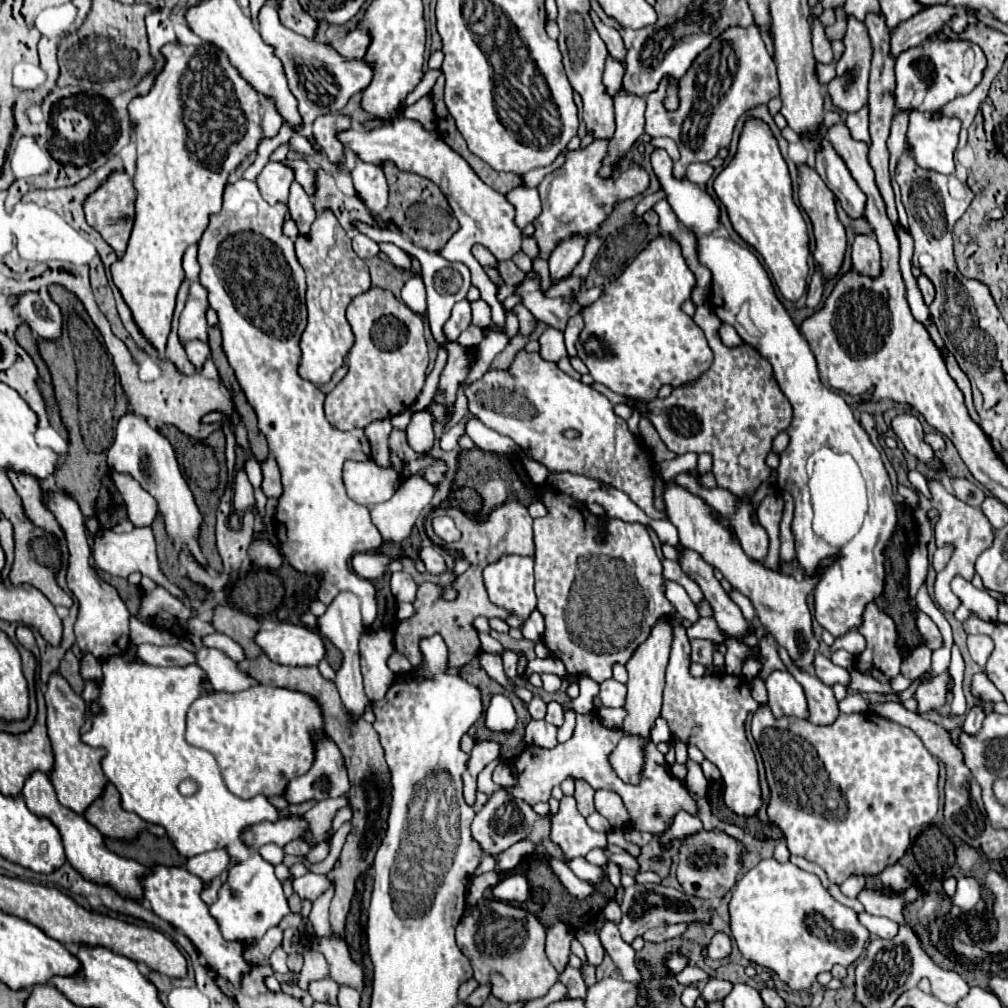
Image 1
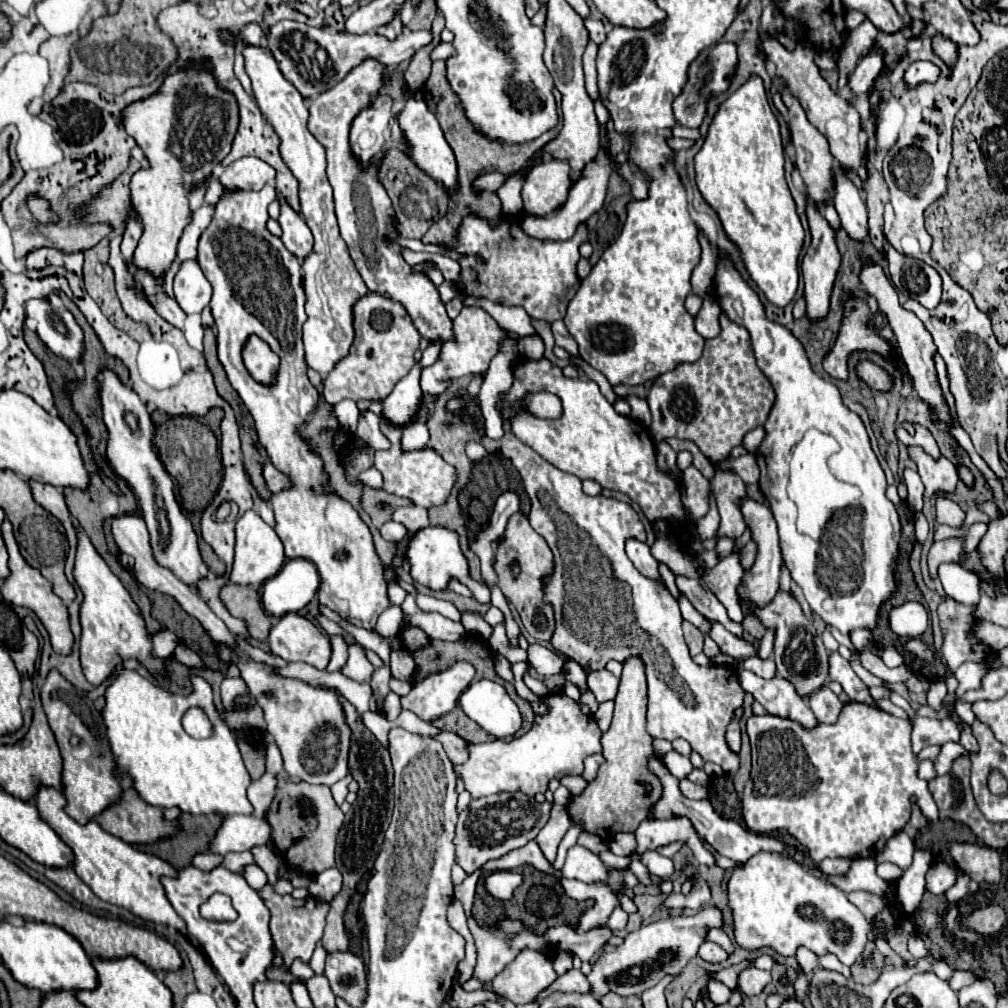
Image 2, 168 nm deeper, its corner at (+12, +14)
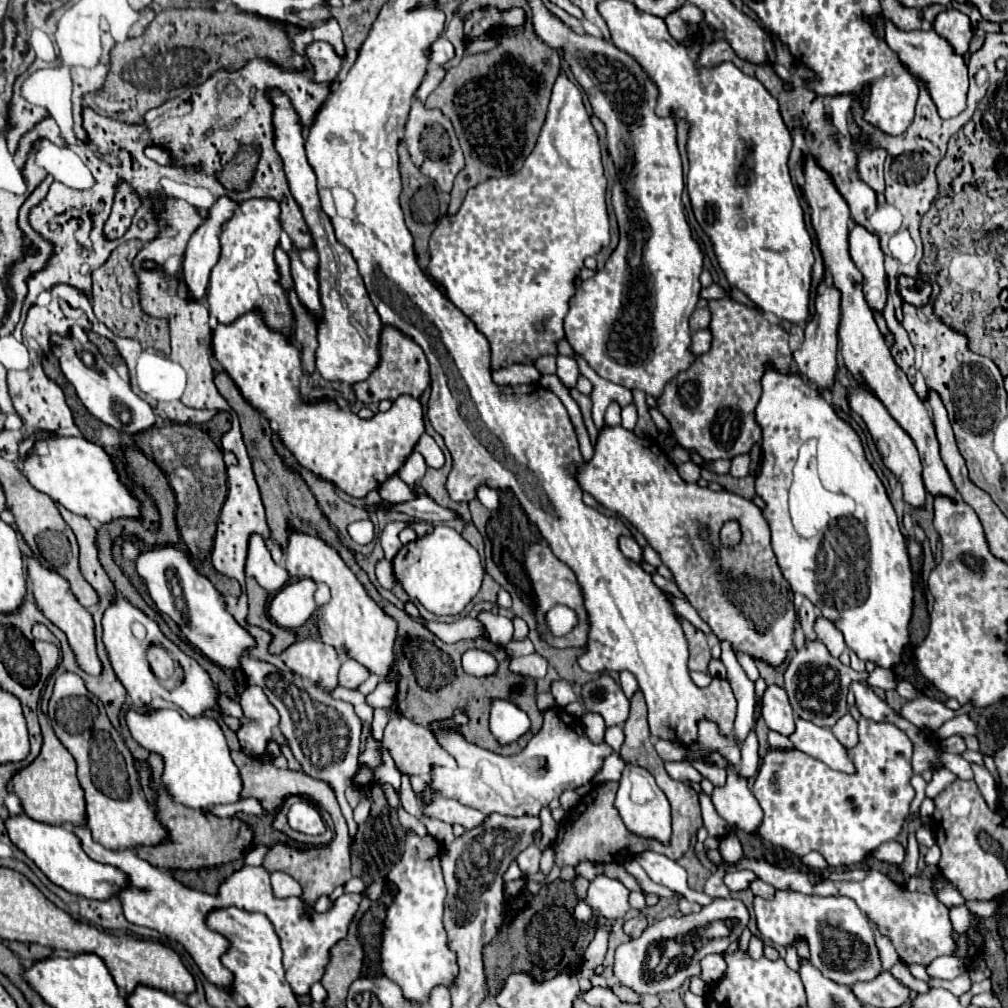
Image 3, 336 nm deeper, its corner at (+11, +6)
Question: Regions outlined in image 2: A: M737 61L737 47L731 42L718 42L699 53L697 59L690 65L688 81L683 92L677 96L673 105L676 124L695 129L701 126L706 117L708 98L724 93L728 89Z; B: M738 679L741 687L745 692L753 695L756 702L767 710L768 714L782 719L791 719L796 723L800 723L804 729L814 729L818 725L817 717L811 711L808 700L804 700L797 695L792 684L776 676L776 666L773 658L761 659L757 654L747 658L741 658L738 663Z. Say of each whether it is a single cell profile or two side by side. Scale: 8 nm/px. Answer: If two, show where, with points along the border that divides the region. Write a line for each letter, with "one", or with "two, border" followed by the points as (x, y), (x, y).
A: one
B: two, border (739, 671), (747, 669), (767, 679), (776, 676)

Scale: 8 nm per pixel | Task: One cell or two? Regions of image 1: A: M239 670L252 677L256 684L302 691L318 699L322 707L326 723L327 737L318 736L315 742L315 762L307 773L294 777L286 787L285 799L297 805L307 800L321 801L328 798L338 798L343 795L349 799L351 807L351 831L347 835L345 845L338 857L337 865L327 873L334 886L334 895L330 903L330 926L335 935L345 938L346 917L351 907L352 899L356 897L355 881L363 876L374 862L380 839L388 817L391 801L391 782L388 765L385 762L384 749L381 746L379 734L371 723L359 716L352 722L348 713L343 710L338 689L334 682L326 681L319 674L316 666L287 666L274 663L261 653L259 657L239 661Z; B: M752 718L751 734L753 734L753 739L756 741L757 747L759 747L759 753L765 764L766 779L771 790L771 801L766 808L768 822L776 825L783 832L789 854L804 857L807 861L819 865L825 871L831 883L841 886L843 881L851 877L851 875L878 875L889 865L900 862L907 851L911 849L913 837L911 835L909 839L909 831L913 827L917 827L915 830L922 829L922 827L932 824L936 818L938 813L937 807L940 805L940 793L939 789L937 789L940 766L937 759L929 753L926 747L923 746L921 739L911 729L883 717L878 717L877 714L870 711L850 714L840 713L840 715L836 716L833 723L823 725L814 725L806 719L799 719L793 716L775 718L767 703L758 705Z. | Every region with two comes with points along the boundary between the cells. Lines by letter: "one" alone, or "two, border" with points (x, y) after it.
A: two, border (327, 737), (335, 744), (343, 759), (343, 766), (349, 783), (345, 795)
B: one

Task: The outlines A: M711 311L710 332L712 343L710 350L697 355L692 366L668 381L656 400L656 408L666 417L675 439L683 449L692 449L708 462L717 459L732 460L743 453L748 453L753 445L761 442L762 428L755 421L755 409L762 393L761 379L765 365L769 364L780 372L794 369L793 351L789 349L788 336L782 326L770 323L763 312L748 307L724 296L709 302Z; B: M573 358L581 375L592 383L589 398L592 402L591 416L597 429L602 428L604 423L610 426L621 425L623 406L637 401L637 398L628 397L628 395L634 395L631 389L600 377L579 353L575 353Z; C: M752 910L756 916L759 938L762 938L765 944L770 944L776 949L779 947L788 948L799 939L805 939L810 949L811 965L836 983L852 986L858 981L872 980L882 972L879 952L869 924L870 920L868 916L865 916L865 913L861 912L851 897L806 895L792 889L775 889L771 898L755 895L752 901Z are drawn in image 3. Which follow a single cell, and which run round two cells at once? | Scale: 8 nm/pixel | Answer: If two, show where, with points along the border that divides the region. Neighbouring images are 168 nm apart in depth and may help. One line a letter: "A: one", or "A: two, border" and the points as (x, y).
A: one
B: two, border (622, 406), (614, 400), (605, 409), (604, 422)
C: one

